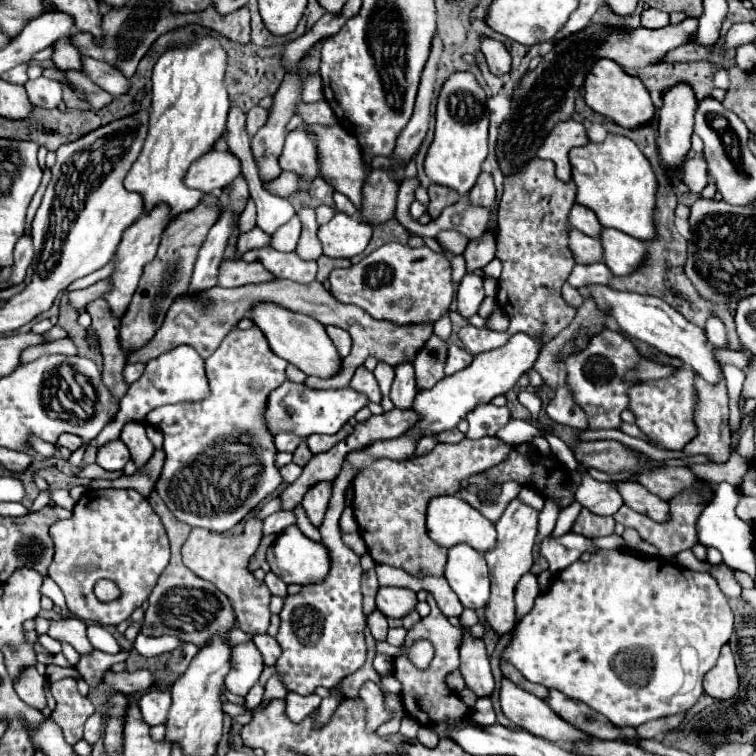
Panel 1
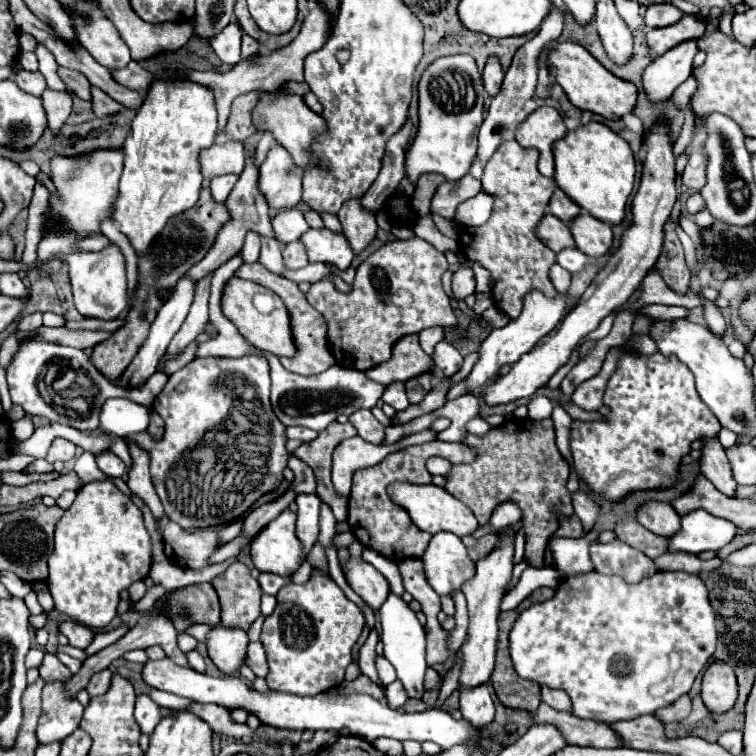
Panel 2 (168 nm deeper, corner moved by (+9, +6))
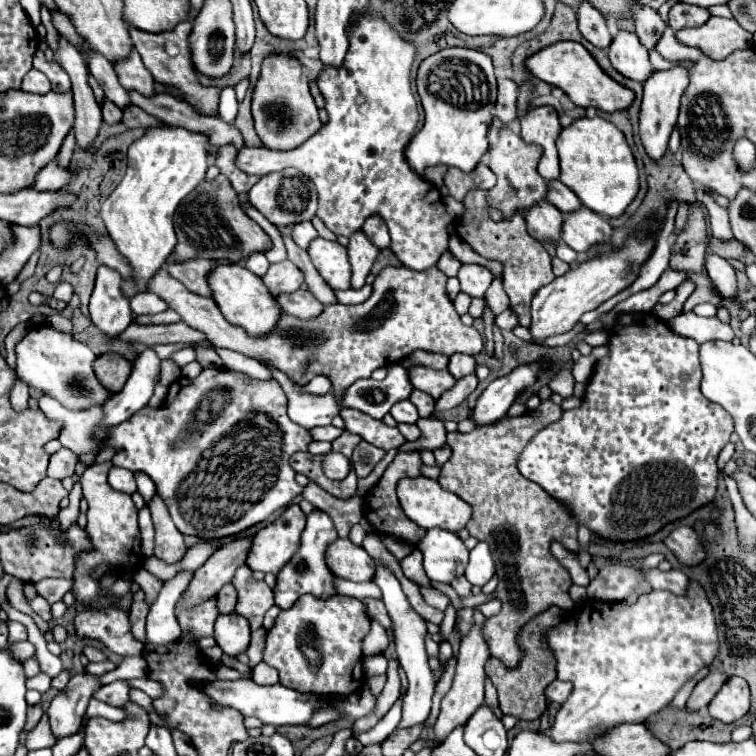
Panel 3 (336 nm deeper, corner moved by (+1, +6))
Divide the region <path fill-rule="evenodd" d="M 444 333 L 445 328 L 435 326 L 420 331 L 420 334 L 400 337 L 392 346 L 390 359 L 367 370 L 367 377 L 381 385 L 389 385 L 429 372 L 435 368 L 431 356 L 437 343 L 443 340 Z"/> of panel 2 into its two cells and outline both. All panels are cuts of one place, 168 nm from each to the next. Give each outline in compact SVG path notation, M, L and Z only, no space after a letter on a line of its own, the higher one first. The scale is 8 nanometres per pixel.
M435 326L426 328L420 331L419 342L420 347L427 353L427 355L433 355L434 348L440 340L443 340L445 333L445 328Z
M410 334L394 343L390 359L371 367L366 374L370 380L389 385L394 381L406 382L433 368L431 355L420 347L419 334Z

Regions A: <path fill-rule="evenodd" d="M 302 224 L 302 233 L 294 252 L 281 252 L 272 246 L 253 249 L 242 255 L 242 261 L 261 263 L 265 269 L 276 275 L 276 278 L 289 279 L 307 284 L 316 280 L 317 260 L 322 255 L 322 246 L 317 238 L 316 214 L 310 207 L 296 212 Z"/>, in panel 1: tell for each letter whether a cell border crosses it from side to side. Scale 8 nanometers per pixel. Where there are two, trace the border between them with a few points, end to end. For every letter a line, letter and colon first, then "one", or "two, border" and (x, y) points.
A: two, border (293, 253), (304, 261), (316, 262)

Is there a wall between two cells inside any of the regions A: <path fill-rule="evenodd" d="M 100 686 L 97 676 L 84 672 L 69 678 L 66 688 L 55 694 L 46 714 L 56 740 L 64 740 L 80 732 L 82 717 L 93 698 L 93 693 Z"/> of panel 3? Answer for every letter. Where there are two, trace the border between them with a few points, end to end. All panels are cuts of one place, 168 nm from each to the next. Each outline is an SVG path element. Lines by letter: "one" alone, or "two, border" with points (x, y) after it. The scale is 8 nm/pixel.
A: one

